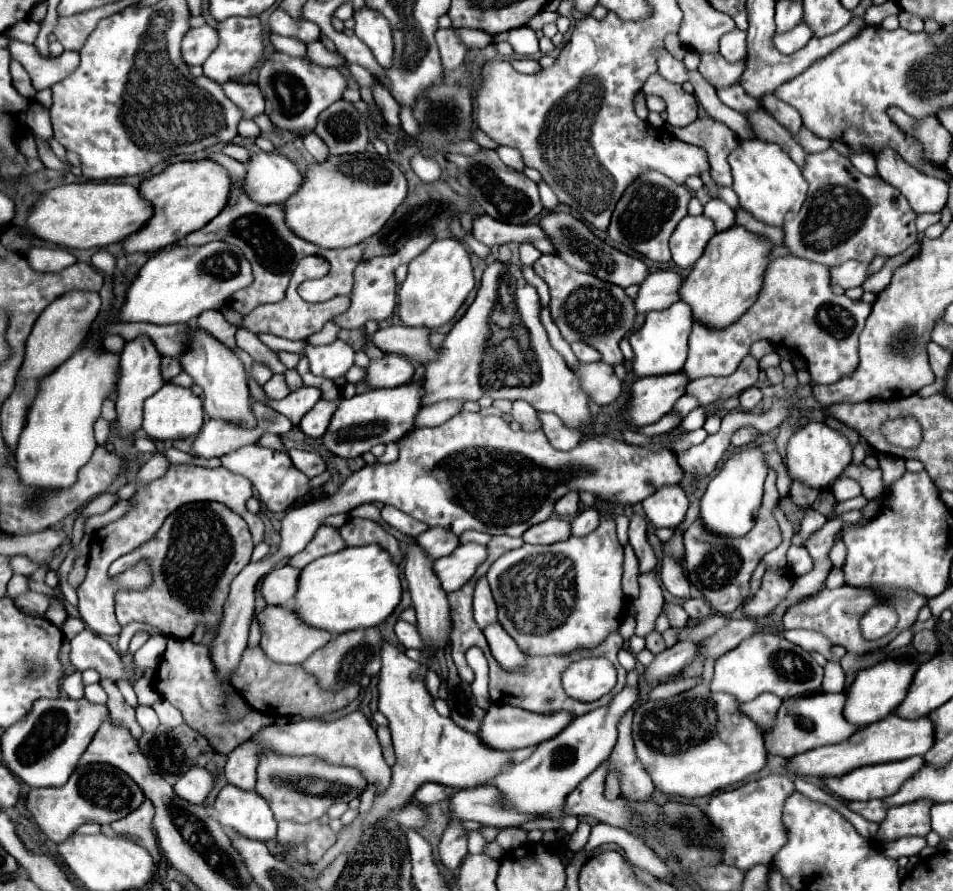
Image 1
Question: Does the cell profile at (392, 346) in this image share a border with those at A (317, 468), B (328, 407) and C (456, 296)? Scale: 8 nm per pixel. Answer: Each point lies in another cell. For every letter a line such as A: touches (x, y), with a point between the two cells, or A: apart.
A: apart
B: apart
C: touches (418, 326)

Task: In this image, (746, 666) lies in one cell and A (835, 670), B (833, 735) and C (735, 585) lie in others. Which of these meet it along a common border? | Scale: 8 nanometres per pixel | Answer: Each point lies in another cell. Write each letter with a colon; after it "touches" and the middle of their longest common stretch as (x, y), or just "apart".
A: touches (822, 678)
B: touches (802, 695)
C: apart

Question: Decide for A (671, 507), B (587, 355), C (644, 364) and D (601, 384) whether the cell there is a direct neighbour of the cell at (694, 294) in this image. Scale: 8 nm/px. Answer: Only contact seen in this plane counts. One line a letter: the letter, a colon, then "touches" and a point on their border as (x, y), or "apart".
A: apart
B: apart
C: touches (690, 308)
D: apart

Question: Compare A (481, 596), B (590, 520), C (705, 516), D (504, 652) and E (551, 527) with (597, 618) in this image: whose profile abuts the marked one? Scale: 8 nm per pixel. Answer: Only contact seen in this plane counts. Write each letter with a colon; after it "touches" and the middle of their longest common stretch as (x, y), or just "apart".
A: touches (492, 597)
B: touches (591, 531)
C: apart
D: touches (511, 637)
E: touches (547, 544)

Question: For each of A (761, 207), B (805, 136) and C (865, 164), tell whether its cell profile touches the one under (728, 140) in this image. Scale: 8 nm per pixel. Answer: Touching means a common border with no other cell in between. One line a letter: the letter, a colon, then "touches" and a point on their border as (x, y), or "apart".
A: touches (728, 162)
B: apart
C: apart

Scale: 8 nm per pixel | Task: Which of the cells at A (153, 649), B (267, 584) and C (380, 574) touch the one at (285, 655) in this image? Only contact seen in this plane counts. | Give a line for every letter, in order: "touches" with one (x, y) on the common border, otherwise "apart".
A: apart
B: touches (277, 604)
C: touches (307, 624)

